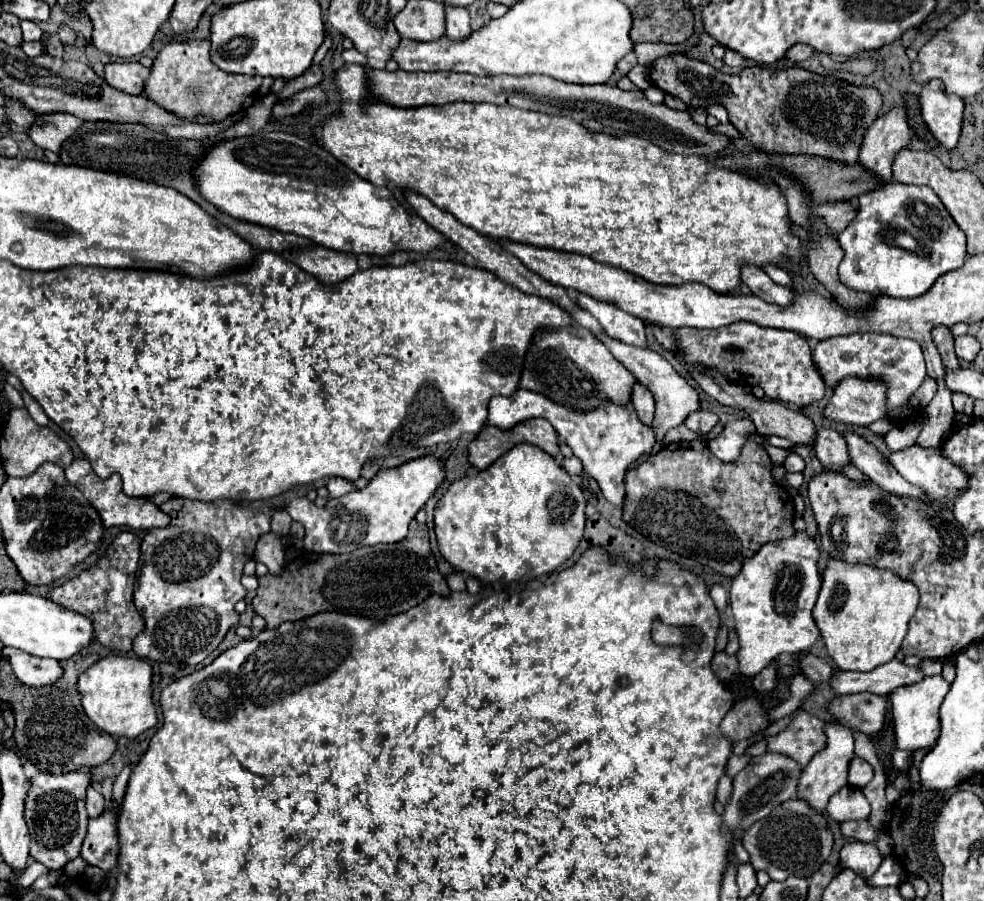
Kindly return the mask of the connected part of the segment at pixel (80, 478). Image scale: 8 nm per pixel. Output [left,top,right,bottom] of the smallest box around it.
[64,458,170,530]

